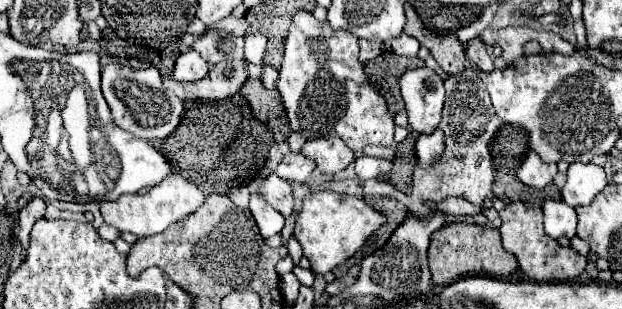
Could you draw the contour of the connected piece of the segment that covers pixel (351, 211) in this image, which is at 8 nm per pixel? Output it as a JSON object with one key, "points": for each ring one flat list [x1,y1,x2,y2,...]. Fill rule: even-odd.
{"points":[[317,192,303,200,303,208,299,212,293,236,303,246,303,254,309,258,311,270,315,274,325,276,335,266,351,258,383,222,385,218,357,196,337,192]]}

